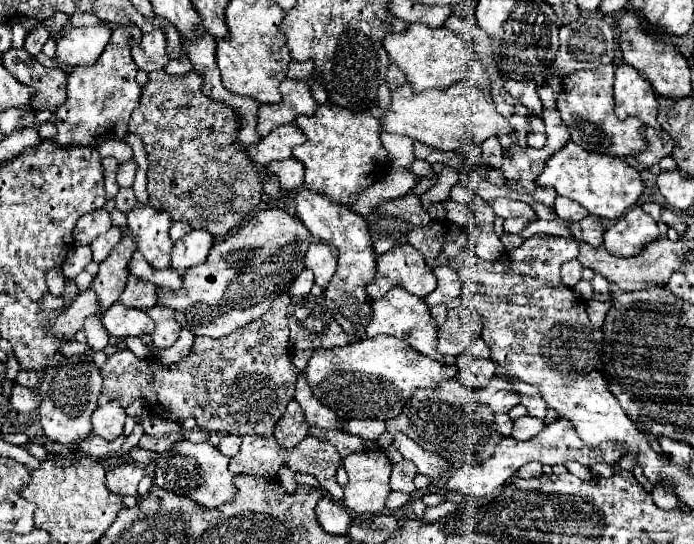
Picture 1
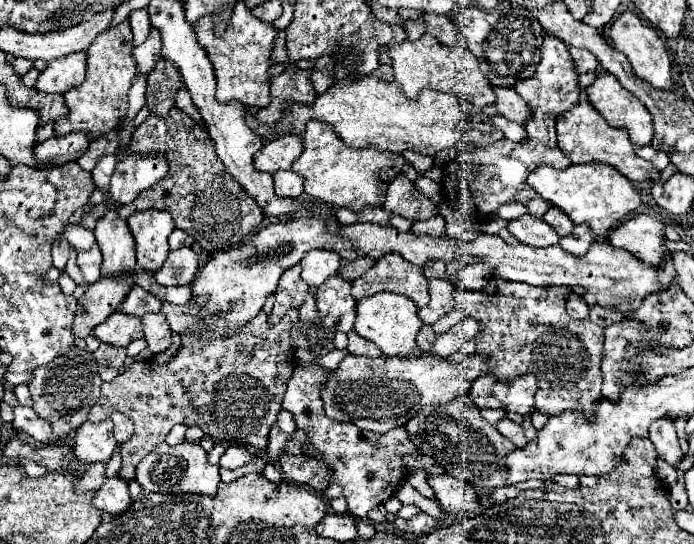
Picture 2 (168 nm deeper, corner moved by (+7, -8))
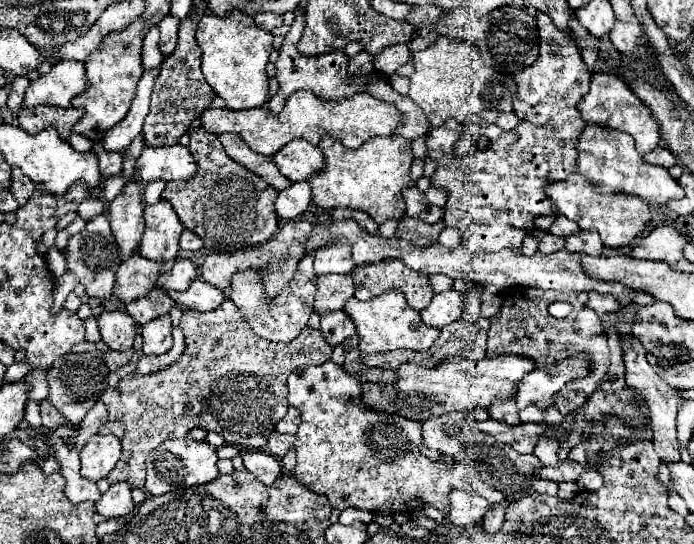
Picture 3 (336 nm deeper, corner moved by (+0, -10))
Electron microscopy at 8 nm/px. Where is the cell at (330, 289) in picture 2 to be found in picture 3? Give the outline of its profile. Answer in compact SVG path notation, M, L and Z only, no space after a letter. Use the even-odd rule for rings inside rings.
M331 310L321 316L321 332L325 334L325 340L331 346L337 346L345 342L349 336L353 336L357 330L345 310Z

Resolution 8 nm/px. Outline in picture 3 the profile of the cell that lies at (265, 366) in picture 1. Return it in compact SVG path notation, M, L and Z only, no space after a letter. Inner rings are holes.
M235 304L211 312L185 310L179 326L187 346L177 362L155 374L127 374L115 388L101 394L109 420L125 422L123 452L107 476L109 484L127 482L131 488L143 488L145 456L165 440L183 438L191 428L217 432L227 444L243 450L265 450L269 434L289 408L289 374L301 366L323 364L333 352L321 330L311 326L305 326L291 342L263 340L237 312Z

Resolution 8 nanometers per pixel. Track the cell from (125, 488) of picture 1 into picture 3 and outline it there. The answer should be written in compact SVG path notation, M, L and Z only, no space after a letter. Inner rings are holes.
M125 482L111 484L109 490L97 502L97 512L105 518L121 518L135 510L135 502L131 498L131 486Z

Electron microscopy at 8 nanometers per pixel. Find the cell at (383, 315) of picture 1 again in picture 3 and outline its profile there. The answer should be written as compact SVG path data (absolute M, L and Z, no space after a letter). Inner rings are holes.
M389 290L369 302L361 302L357 298L351 298L345 306L345 312L351 316L351 320L357 326L357 334L359 334L359 350L365 354L373 354L373 352L387 352L387 350L425 350L431 348L431 344L435 342L435 338L439 336L437 328L431 328L427 324L423 324L419 312L415 308L409 308L405 296L397 290Z

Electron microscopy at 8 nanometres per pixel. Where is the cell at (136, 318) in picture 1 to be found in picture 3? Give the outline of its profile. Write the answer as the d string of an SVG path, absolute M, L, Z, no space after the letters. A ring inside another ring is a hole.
M121 310L113 312L103 312L99 318L99 330L101 330L101 340L111 348L111 350L131 350L135 336L137 336L137 324L135 320Z

